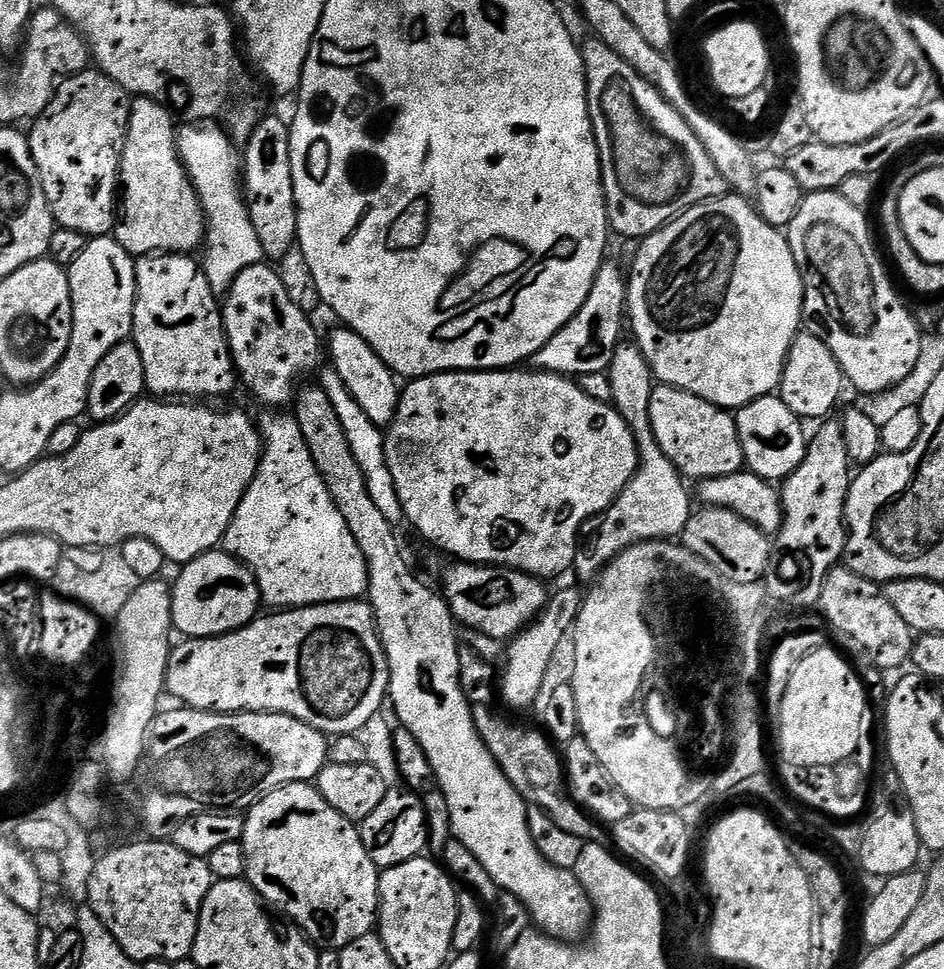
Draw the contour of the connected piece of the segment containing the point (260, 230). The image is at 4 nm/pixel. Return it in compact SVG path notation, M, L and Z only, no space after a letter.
M268 116L265 120L263 117L253 128L252 134L248 137L243 148L242 188L246 193L248 213L254 222L258 242L262 242L265 257L269 261L280 260L291 248L293 251L298 244L294 178L290 166L289 121L287 119L279 120L276 116Z

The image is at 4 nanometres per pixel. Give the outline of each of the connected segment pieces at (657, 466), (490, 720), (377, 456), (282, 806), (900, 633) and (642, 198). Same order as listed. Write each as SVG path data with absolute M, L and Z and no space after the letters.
M634 342L619 344L614 350L607 375L613 387L611 405L632 431L640 463L636 465L632 481L621 490L608 511L603 513L599 521L600 533L592 548L581 547L577 551L574 573L578 579L587 582L595 581L608 564L630 546L644 544L647 540L672 540L679 537L694 513L685 477L680 475L674 462L662 454L662 446L658 446L658 438L654 438L654 426L650 426L650 398L654 377L652 367L646 362L638 345Z
M476 704L474 708L476 718L476 728L480 732L481 738L486 742L486 746L490 750L490 754L498 762L498 766L506 774L506 778L510 783L519 790L521 796L524 797L528 804L536 804L542 810L546 810L546 814L550 814L550 818L554 818L554 822L558 822L558 826L562 826L562 830L574 834L574 838L582 838L589 844L607 845L610 840L609 833L603 832L605 829L585 809L581 808L575 800L572 799L566 783L566 773L562 763L562 756L555 747L551 748L546 754L546 760L536 762L536 770L528 770L530 760L524 756L520 758L522 766L512 766L506 758L506 754L502 756L502 750L532 750L532 748L546 748L546 742L549 739L543 731L537 730L535 727L526 726L526 734L534 734L532 738L524 738L520 732L525 725L520 722L507 720L504 716L499 716L492 708L487 708L484 704Z
M331 366L325 367L319 373L319 376L319 383L326 390L330 402L334 402L334 406L338 410L338 418L342 418L350 450L353 451L354 458L357 459L358 464L362 468L363 477L367 480L367 488L370 490L370 496L374 498L375 506L387 518L391 520L401 519L403 517L401 500L398 498L397 490L394 487L394 478L391 477L389 467L386 466L385 462L383 431L376 424L370 422L366 414L362 414L362 406L358 406L358 402L354 402L354 398L346 390L342 378L338 378L335 368Z
M315 783L284 784L273 792L263 793L244 816L242 843L248 883L254 886L265 905L271 906L277 913L285 912L280 914L317 945L328 950L339 950L350 946L354 938L362 938L377 927L381 869L370 858L359 827L330 806L330 802L326 802L326 798L322 798L316 789Z
M847 566L831 568L826 574L822 594L820 595L819 611L824 611L824 616L844 636L849 636L860 648L868 651L868 656L880 668L900 668L912 659L914 647L914 633L906 622L902 622L902 614L890 606L890 598L886 598L883 587L874 580L862 578L862 574L854 574Z
M589 38L583 41L584 77L588 83L588 109L594 138L600 155L600 173L604 179L604 201L608 203L608 223L611 231L620 236L629 236L633 242L654 234L665 224L675 220L688 208L703 200L715 200L729 191L722 174L715 168L706 146L697 138L687 118L670 102L663 92L646 82L610 46L601 40Z

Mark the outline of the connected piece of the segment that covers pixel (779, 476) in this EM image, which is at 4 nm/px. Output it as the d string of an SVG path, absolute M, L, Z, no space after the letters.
M779 395L763 396L746 406L735 409L738 438L742 442L742 454L747 471L758 474L763 480L783 482L788 479L798 466L802 466L802 458L806 458L809 437L804 436L805 421L782 402Z

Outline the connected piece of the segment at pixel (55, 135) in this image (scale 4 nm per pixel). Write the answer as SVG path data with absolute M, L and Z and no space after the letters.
M99 70L78 72L60 81L48 109L37 116L31 125L28 145L32 161L38 166L42 190L52 211L52 219L66 230L78 230L82 235L95 238L109 235L118 223L118 181L120 159L124 153L124 139L128 133L130 96L109 76Z

